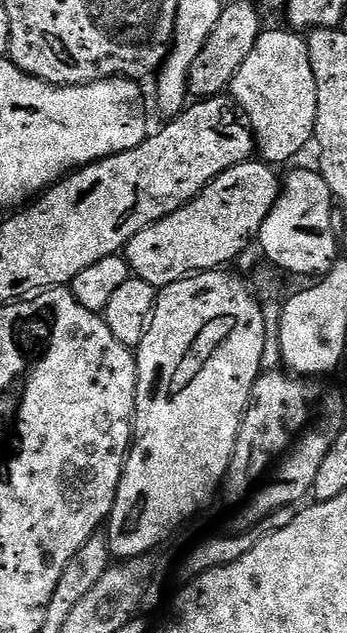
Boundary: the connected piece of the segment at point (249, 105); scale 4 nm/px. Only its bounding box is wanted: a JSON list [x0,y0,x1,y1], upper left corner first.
[231,28,317,164]

